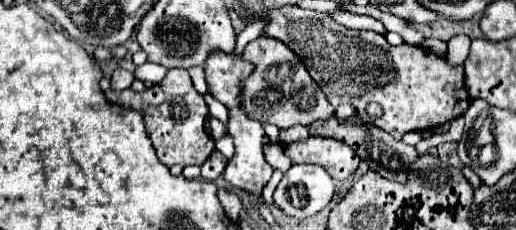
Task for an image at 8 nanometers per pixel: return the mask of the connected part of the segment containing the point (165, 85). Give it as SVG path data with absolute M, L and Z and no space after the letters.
M170 69L160 83L152 85L150 89L144 89L142 93L136 93L132 89L124 91L108 89L104 91L104 95L110 103L130 107L136 111L146 111L148 135L154 143L158 159L166 167L172 167L176 163L180 163L182 167L202 165L214 151L214 139L204 131L204 119L208 115L208 107L202 95L194 89L186 69Z

